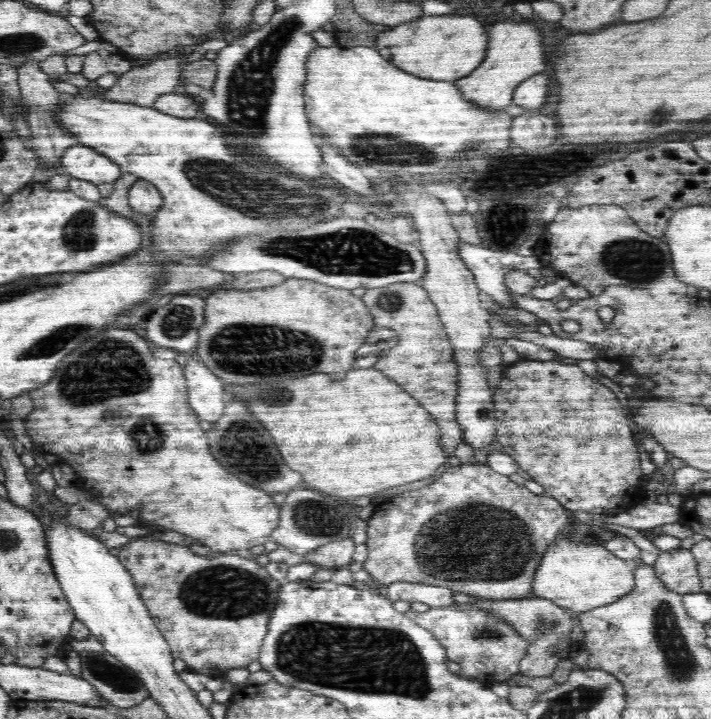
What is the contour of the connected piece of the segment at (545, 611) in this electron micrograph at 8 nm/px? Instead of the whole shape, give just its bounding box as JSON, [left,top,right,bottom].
[473,597,580,678]

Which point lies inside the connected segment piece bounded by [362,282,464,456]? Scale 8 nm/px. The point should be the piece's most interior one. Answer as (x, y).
(422, 363)

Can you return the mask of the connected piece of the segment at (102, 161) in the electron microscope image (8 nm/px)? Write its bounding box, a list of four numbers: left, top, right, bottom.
[61,145,122,185]

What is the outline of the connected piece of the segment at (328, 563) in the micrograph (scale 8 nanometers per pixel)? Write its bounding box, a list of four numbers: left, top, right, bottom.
[304,538,356,570]

